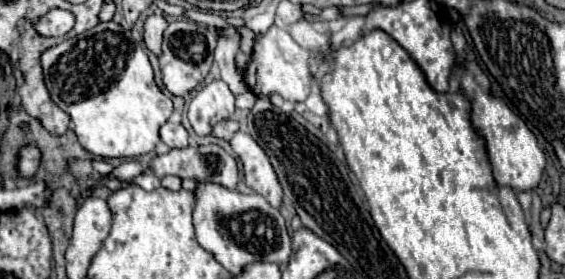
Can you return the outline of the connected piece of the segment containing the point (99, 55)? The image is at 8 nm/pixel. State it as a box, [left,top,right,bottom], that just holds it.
[42,22,172,158]

